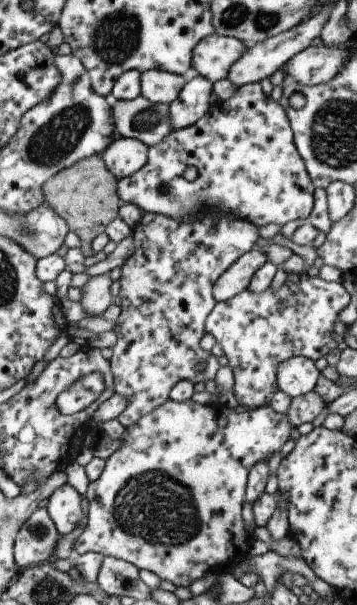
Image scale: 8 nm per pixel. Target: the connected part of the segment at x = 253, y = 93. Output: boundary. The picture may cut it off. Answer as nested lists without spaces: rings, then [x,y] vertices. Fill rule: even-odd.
[[[259,82],[235,88],[226,100],[215,101],[193,125],[167,132],[159,143],[148,147],[145,165],[133,175],[117,179],[115,187],[120,203],[132,204],[141,213],[161,214],[177,223],[190,224],[196,219],[196,214],[216,212],[257,227],[265,224],[282,226],[287,221],[307,218],[314,189],[294,146],[285,112],[278,102],[263,94]],[[188,165],[197,169],[197,177],[191,182],[181,176]]]

